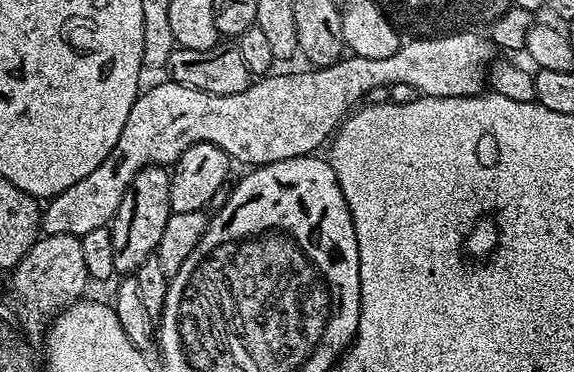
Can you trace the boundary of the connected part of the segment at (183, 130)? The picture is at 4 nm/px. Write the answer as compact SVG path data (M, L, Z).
M459 29L454 34L432 39L411 37L400 45L393 57L361 57L348 54L328 67L307 69L311 71L291 71L288 75L268 73L256 78L251 86L246 87L241 93L232 95L210 95L201 89L186 87L174 81L159 83L148 91L146 88L135 99L133 109L129 109L129 121L125 121L125 129L121 129L121 137L117 137L117 145L113 145L109 157L105 157L105 161L101 161L101 165L97 165L97 169L93 169L89 177L81 177L77 185L69 185L67 191L55 196L42 208L42 234L82 237L93 229L108 226L136 173L143 167L175 164L181 153L189 149L189 145L212 143L230 155L236 164L247 163L246 165L251 167L263 167L273 161L285 161L289 157L318 152L318 147L322 143L324 146L335 134L344 116L356 105L362 104L366 94L378 86L391 88L398 83L404 83L413 85L413 89L417 89L420 96L429 97L465 97L480 94L488 82L489 68L496 58L497 48L486 34L478 33L475 29Z

